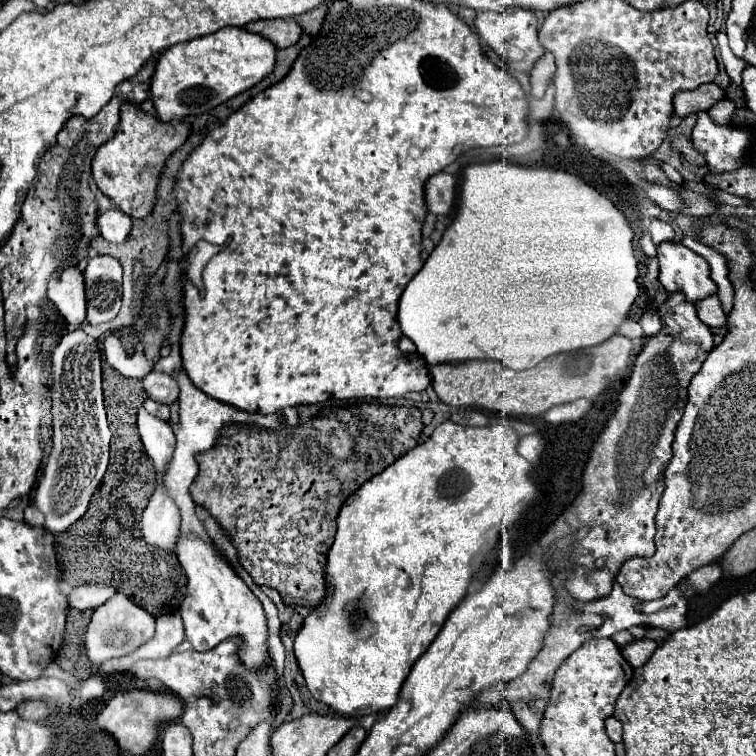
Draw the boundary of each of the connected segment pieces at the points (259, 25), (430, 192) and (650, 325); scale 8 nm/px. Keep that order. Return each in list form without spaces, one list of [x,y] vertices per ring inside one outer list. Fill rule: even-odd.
[[[266,19],[266,21],[254,21],[250,25],[244,25],[246,31],[266,37],[274,47],[284,49],[298,41],[302,35],[300,25],[294,19]]]
[[[438,173],[426,183],[426,205],[434,215],[448,215],[456,197],[456,177]]]
[[[656,311],[644,313],[642,319],[640,319],[640,325],[642,325],[646,337],[650,337],[650,335],[654,335],[654,333],[658,333],[662,329],[662,321],[660,321],[660,317],[658,317]]]

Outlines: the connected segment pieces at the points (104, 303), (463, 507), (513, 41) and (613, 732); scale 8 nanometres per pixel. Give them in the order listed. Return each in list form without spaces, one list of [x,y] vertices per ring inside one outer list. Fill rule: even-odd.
[[[96,255],[84,269],[88,323],[100,325],[114,319],[122,301],[122,267],[110,255]]]
[[[446,421],[434,429],[432,437],[428,437],[424,443],[416,445],[406,455],[398,457],[390,467],[386,467],[382,473],[374,475],[370,481],[366,481],[366,485],[356,489],[354,495],[350,495],[344,501],[340,515],[338,515],[338,531],[336,531],[332,547],[328,549],[328,555],[326,555],[326,593],[328,595],[304,619],[300,631],[294,639],[294,655],[296,655],[298,667],[304,675],[308,691],[318,701],[332,707],[334,713],[346,715],[346,717],[364,717],[370,713],[386,711],[396,705],[402,683],[406,681],[414,661],[430,647],[430,643],[436,639],[436,635],[442,629],[450,611],[464,599],[470,579],[472,579],[474,571],[478,571],[478,567],[480,567],[480,551],[482,551],[482,559],[484,559],[484,555],[494,549],[500,531],[506,525],[512,525],[514,521],[520,519],[530,498],[538,497],[539,491],[531,479],[531,471],[537,464],[530,463],[518,455],[518,435],[514,429],[510,429],[506,425],[462,427],[452,421]]]
[[[520,7],[504,9],[502,13],[480,11],[476,17],[476,29],[478,29],[480,39],[488,47],[492,47],[508,63],[510,69],[530,73],[534,63],[544,55],[544,47],[538,43],[538,37],[536,37],[538,35],[538,21],[532,11],[526,11]]]
[[[608,717],[606,719],[606,733],[614,743],[620,743],[622,741],[622,725],[620,725],[620,721],[616,721],[614,717]]]

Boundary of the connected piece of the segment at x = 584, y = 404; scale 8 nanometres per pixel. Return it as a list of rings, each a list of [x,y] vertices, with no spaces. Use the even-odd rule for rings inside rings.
[[[576,399],[572,403],[566,403],[566,405],[556,405],[552,407],[550,411],[546,411],[544,419],[552,425],[558,425],[558,423],[572,423],[572,421],[578,421],[580,417],[586,415],[586,411],[590,409],[590,401],[588,399]]]

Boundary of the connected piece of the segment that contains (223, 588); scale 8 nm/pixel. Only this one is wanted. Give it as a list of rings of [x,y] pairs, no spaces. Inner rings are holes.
[[[180,533],[176,543],[176,555],[188,577],[188,591],[180,605],[180,615],[184,619],[186,639],[190,641],[190,645],[196,651],[206,651],[208,647],[216,647],[220,641],[232,635],[242,635],[242,663],[250,669],[264,667],[270,657],[266,641],[266,615],[256,595],[236,575],[232,565],[212,543],[196,535]]]

